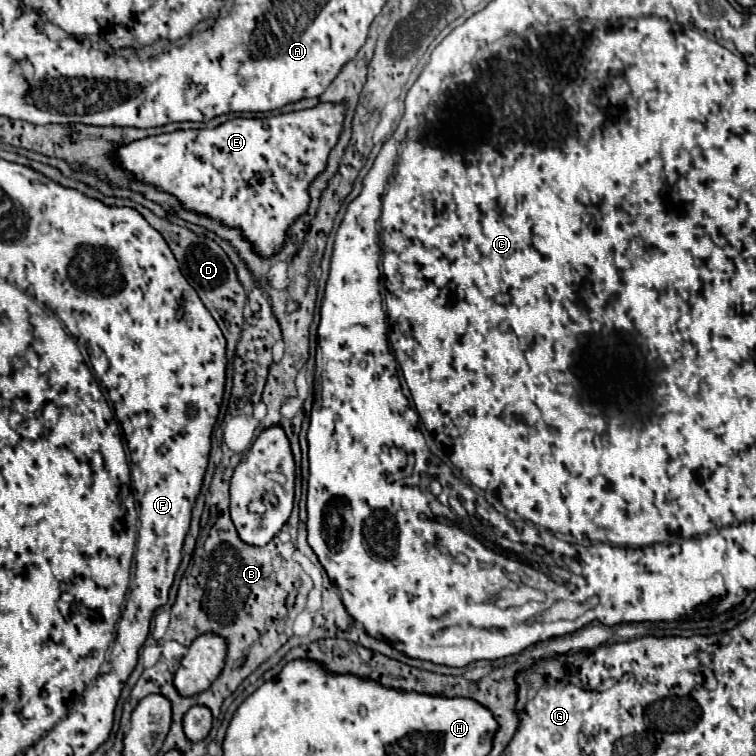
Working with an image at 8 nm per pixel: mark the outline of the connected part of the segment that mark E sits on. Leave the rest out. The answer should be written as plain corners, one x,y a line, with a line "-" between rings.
321,102
313,108
285,114
289,116
285,120
281,116
283,114
271,118
235,118
209,130
175,130
169,134
147,136
117,146
115,164
129,172
137,182
151,184
157,190
175,196
185,210
241,230
257,256
271,258
283,250
287,230
309,208
309,186
325,170
329,152
339,140
345,120
345,102

